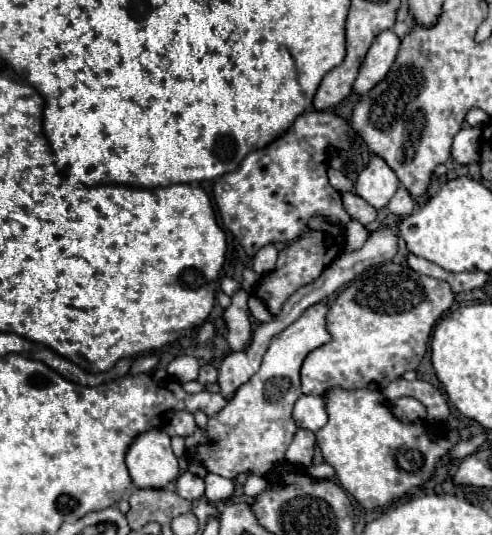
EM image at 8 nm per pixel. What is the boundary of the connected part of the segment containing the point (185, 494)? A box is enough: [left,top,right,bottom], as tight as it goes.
[175,471,205,499]

